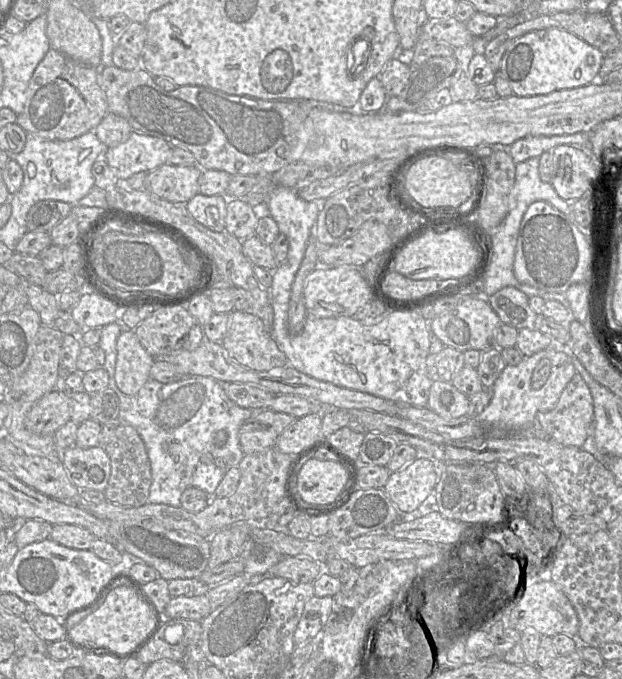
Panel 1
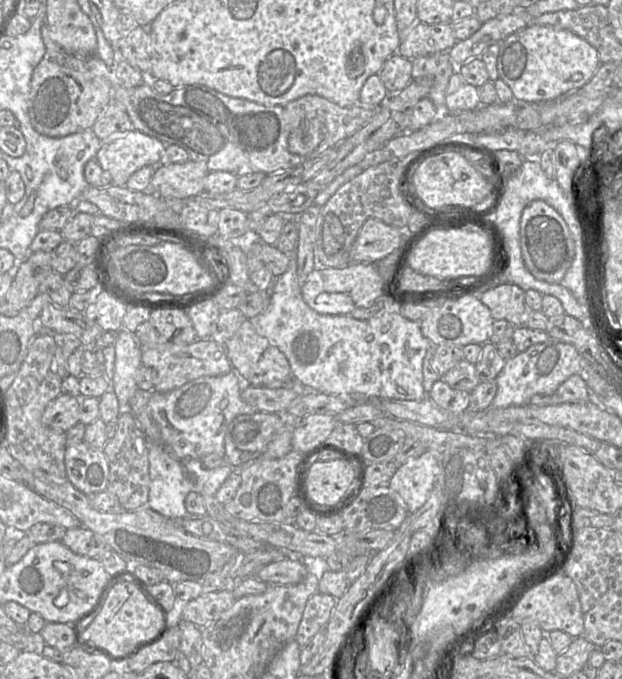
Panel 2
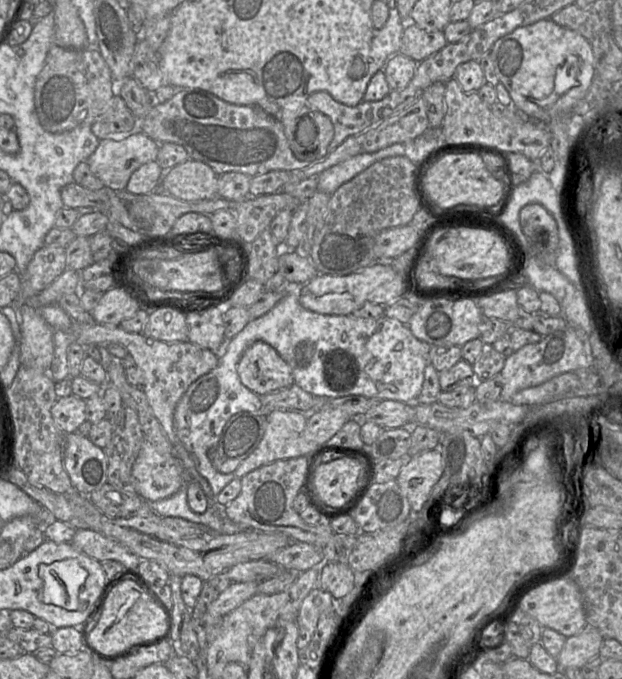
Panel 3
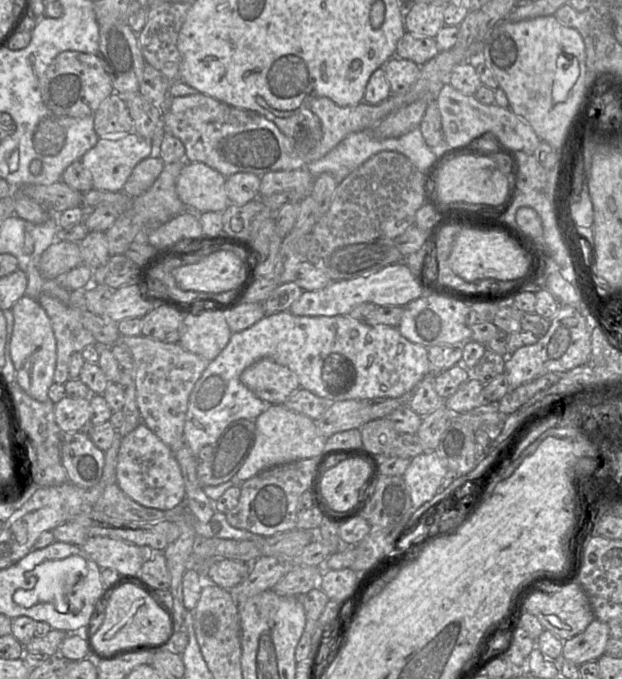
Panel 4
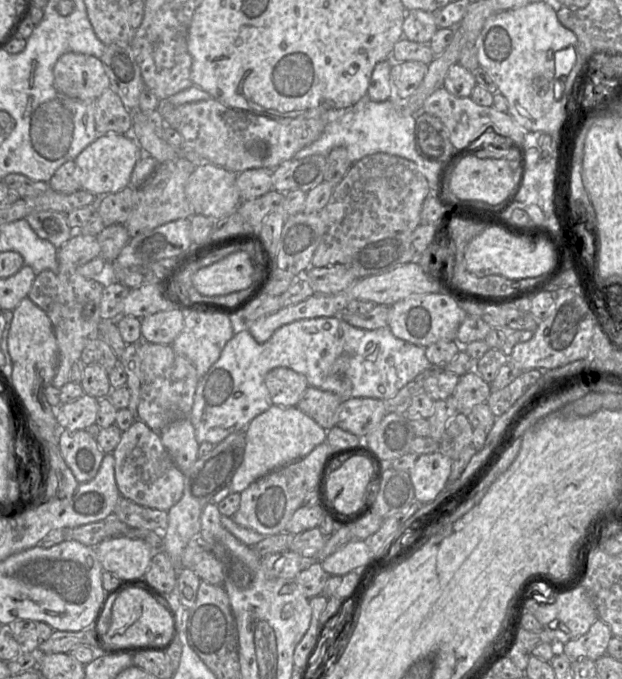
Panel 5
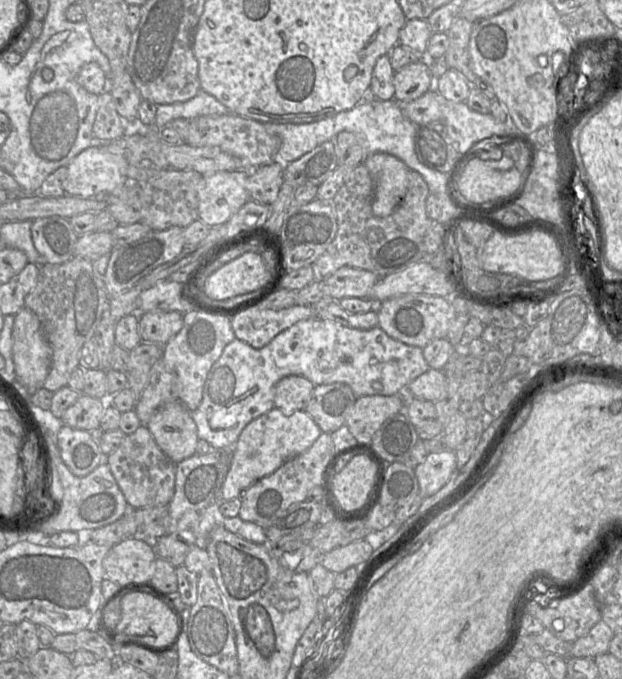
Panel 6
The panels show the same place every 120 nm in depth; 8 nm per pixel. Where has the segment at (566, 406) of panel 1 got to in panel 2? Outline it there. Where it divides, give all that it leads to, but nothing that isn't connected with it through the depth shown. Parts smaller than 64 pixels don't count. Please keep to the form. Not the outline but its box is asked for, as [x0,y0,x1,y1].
[529,374,590,406]

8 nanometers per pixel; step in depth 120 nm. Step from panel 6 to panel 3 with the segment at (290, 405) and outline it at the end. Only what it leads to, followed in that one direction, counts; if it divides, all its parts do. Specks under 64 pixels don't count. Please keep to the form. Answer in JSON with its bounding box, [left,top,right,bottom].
[237,341,294,395]

